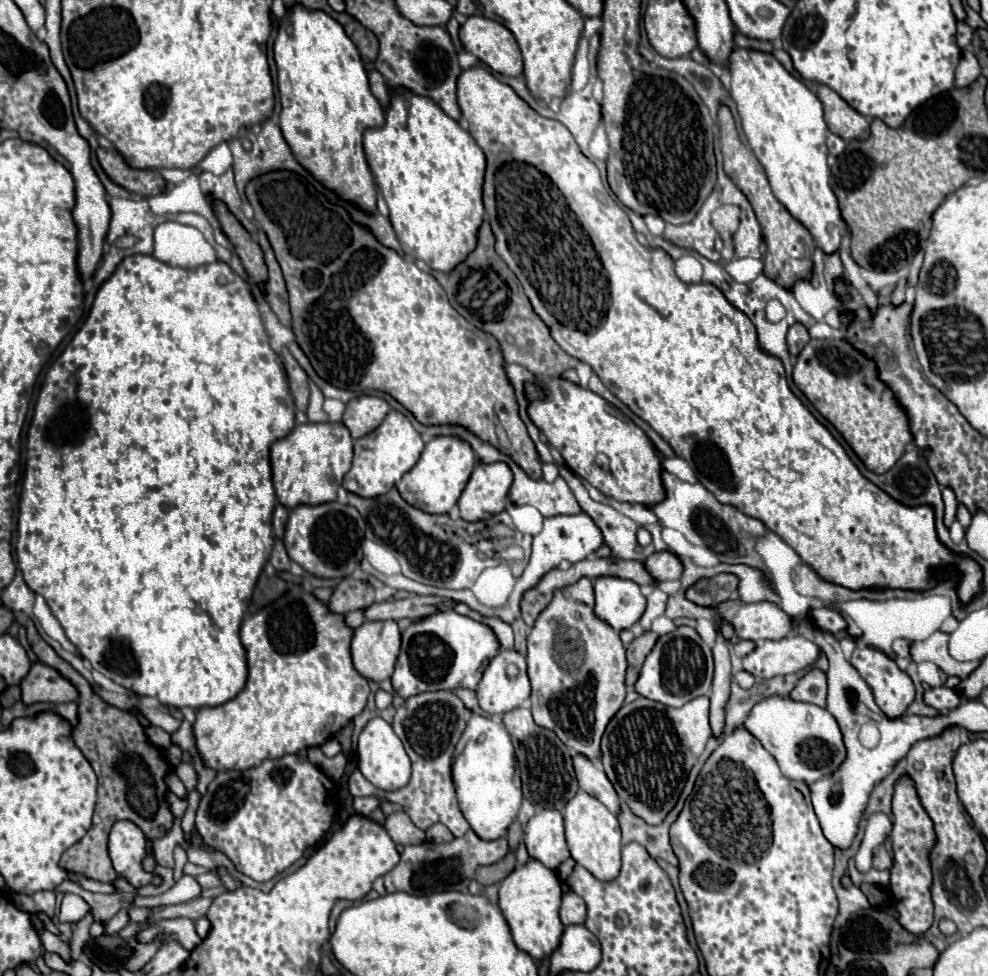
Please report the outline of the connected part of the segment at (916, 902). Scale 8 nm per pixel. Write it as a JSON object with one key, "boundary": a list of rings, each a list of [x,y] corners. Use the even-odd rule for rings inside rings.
{"boundary":[[[898,777],[892,797],[892,851],[894,861],[890,867],[890,891],[898,911],[898,923],[912,935],[924,937],[934,923],[934,905],[932,905],[932,865],[928,853],[936,845],[936,831],[926,809],[920,805],[916,785],[912,777]]]}

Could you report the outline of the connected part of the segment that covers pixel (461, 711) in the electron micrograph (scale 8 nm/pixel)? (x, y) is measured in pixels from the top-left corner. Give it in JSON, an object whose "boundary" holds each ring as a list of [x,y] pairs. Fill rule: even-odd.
{"boundary":[[[434,691],[434,693],[420,693],[408,697],[402,707],[396,709],[392,729],[402,741],[410,761],[412,761],[412,777],[408,785],[396,791],[382,791],[376,789],[358,769],[350,775],[350,793],[352,797],[378,797],[382,801],[390,801],[402,805],[404,813],[412,819],[412,823],[420,829],[428,829],[434,823],[444,823],[454,837],[462,837],[470,825],[458,809],[456,793],[452,785],[452,753],[454,747],[470,719],[470,711],[452,691]]]}

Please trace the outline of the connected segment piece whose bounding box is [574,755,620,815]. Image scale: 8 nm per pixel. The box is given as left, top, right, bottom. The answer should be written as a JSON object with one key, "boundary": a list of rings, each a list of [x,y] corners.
{"boundary":[[[576,755],[574,757],[574,769],[576,769],[576,777],[580,783],[580,789],[586,791],[588,795],[596,797],[598,801],[602,801],[610,813],[620,815],[620,799],[618,793],[614,791],[612,783],[608,781],[606,773],[602,767],[598,767],[598,763]]]}

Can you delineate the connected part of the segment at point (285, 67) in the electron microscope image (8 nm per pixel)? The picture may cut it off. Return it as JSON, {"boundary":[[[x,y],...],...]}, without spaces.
{"boundary":[[[302,5],[292,7],[284,23],[278,27],[274,45],[274,61],[278,67],[278,91],[282,101],[280,129],[290,145],[294,159],[326,189],[332,189],[340,199],[350,201],[366,213],[376,211],[376,185],[368,169],[362,135],[366,129],[384,125],[384,109],[370,91],[368,73],[356,45],[348,39],[342,25],[324,11],[310,11]]]}

